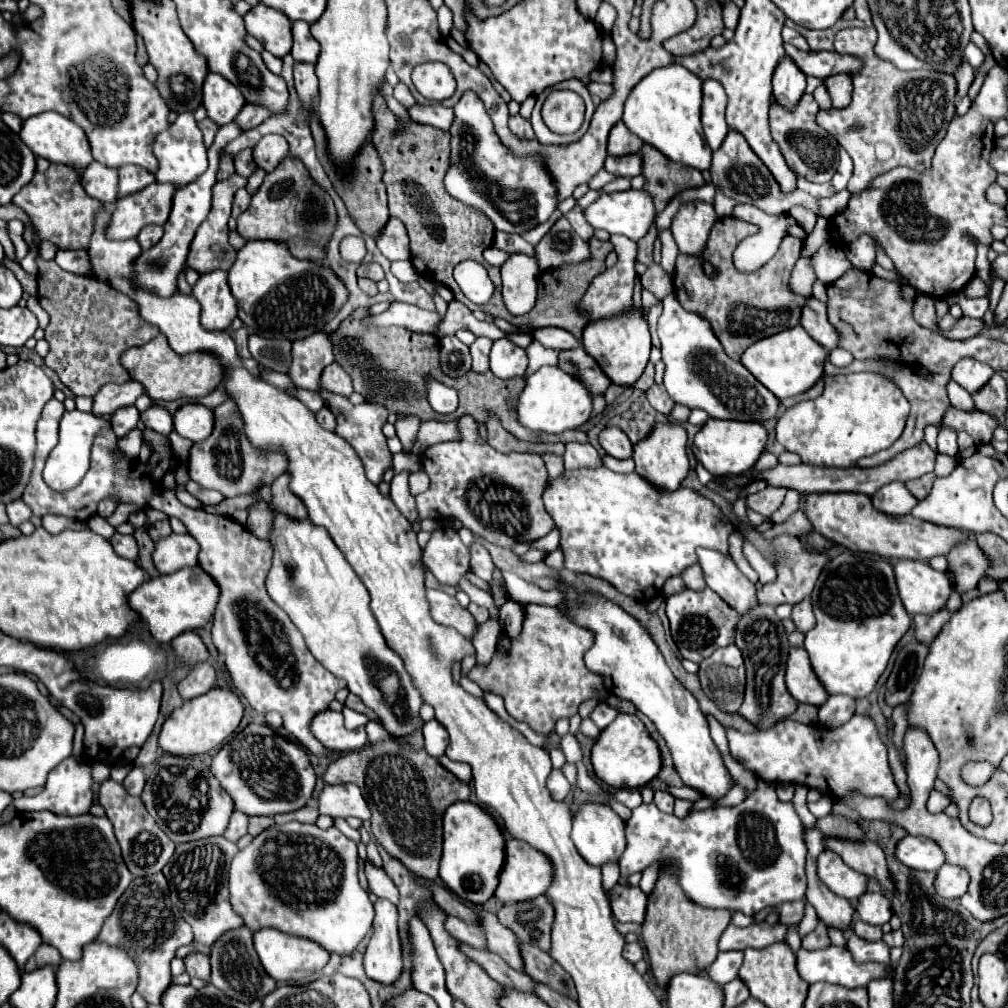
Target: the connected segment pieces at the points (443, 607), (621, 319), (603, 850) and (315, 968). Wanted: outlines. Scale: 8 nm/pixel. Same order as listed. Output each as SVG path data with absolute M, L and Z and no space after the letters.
M426 590L426 596L430 602L432 618L438 624L454 626L462 636L466 636L470 640L478 634L478 622L466 608L462 608L458 604L458 600L454 596L448 596L440 590Z
M634 308L626 316L618 316L614 320L610 318L610 320L590 322L584 328L582 346L586 348L586 352L590 352L590 356L598 360L598 364L602 364L602 370L610 376L610 382L618 386L634 386L634 382L642 376L648 364L650 348L652 348L648 324L642 312L636 312Z
M588 802L576 812L574 826L572 826L572 842L578 848L580 856L592 866L604 866L608 862L618 862L624 848L626 848L626 834L624 834L624 820L606 804Z
M262 928L258 932L254 932L254 948L260 956L260 962L264 966L266 972L270 972L270 976L274 980L302 980L308 978L316 972L320 972L330 958L330 952L326 952L320 944L306 940L306 938L298 938L298 936L290 936L284 932L278 932L276 928Z

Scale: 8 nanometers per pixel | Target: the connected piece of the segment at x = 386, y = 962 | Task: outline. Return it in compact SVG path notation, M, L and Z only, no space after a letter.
M378 898L374 918L374 934L370 938L368 950L364 954L364 968L368 978L382 984L390 984L398 978L402 970L402 952L398 940L398 910L388 900Z

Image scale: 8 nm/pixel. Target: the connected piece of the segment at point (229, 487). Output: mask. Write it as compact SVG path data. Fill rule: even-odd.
M234 400L222 402L214 410L214 432L208 440L194 444L190 450L190 468L188 474L202 488L212 488L222 492L226 498L248 494L258 484L272 484L280 474L286 472L286 456L282 452L254 452L250 440L246 440L246 432L242 428L242 416L238 416L238 408L234 408Z

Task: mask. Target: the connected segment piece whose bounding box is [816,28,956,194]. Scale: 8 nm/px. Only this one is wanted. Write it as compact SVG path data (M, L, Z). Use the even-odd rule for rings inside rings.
M844 28L836 34L836 52L858 56L862 60L862 72L850 76L854 92L846 108L820 110L816 116L818 126L830 132L854 160L854 174L848 182L850 194L864 192L870 188L874 176L886 174L898 166L910 166L916 172L928 170L934 148L944 138L954 118L954 76L932 70L902 72L874 54L874 42L874 28Z

